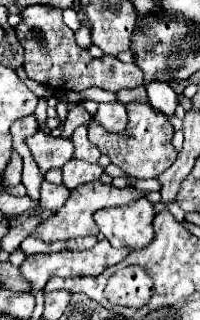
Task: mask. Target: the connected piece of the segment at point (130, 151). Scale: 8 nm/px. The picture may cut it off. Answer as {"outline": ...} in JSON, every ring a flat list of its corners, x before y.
{"outline":[[132,102,128,104,130,110,130,122,126,126,126,132,122,134,108,134,108,132,94,118,88,124,88,138,94,146,100,148,102,154,106,154,112,164,122,168,128,176,134,178,156,178,160,176,176,160,178,151,172,145,174,128,168,122,164,114,156,114,150,104]]}

